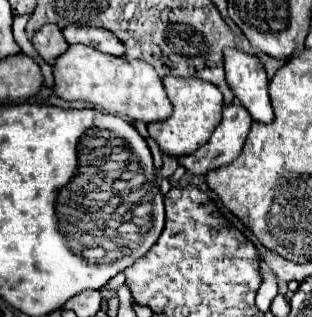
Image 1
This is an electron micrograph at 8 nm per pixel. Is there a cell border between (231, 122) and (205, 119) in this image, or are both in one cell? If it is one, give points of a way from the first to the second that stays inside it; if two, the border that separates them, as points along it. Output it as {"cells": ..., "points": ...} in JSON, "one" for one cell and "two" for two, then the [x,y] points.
{"cells":"two","points":[[178,159],[179,157],[196,153],[210,139],[211,133],[221,122],[225,106]]}

